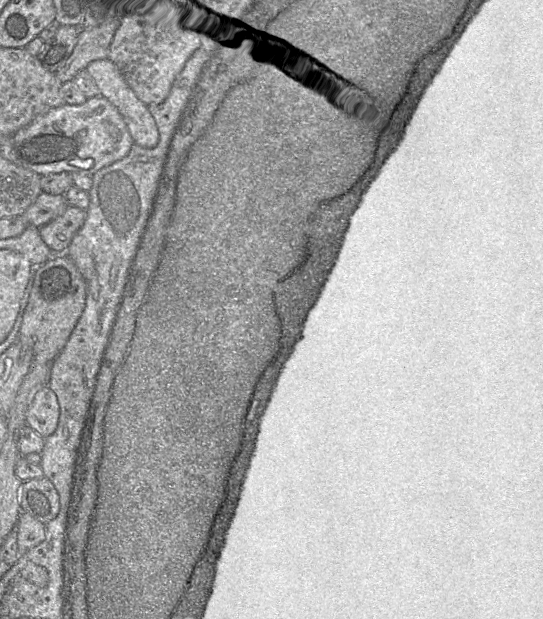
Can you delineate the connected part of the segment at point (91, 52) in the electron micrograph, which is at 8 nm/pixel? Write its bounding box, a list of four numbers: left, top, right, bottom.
[55,16,123,83]

